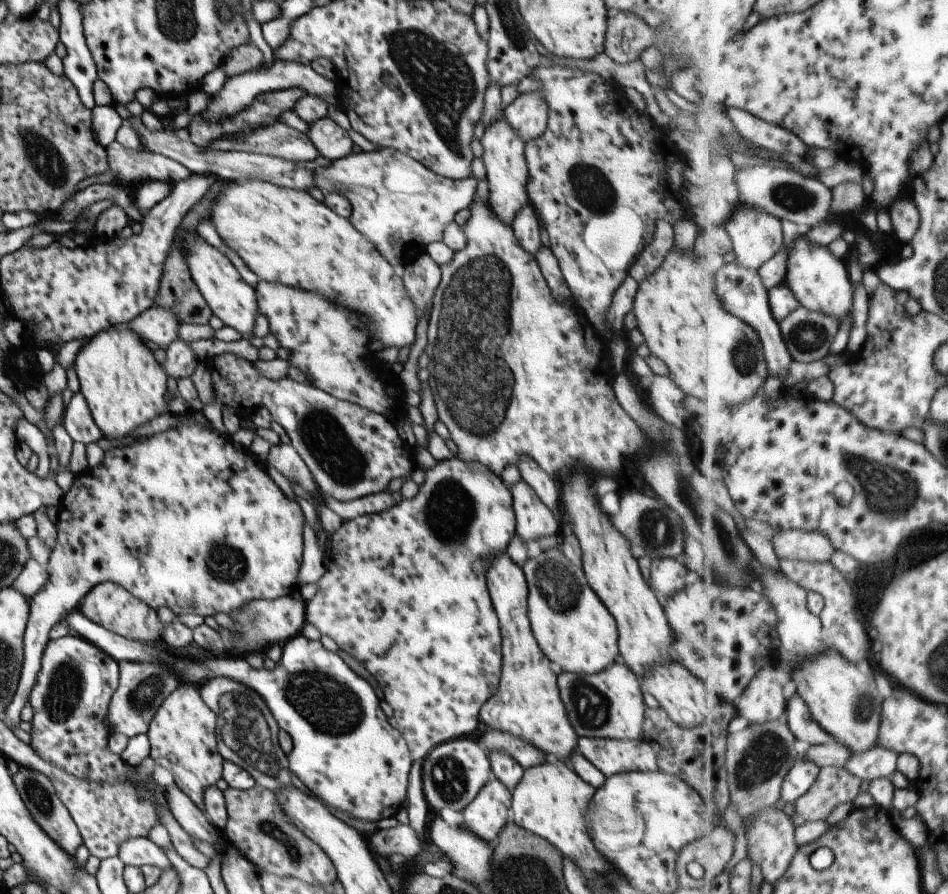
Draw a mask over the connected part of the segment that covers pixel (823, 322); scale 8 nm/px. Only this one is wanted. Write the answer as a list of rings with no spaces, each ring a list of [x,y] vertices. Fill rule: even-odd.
[[[804,306],[780,324],[793,358],[808,364],[831,354],[841,329],[839,318]]]

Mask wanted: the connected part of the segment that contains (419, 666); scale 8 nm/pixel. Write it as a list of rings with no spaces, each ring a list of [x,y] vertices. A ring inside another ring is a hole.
[[[456,456],[437,462],[426,470],[426,478],[418,493],[411,499],[402,499],[399,504],[379,513],[357,516],[344,521],[335,533],[331,533],[329,547],[323,553],[325,573],[316,583],[318,591],[311,601],[305,603],[305,622],[315,626],[322,635],[330,636],[336,644],[366,666],[384,693],[385,701],[393,710],[393,716],[400,726],[401,735],[408,745],[414,761],[422,761],[439,744],[467,737],[481,722],[482,705],[496,692],[502,674],[502,637],[499,620],[494,610],[486,578],[489,562],[502,551],[515,535],[515,514],[513,496],[504,481],[480,461],[465,461]]]

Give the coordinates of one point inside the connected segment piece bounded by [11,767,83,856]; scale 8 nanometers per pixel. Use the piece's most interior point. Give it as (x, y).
(39, 794)

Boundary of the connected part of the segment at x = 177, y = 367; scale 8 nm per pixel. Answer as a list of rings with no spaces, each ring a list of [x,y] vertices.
[[[174,339],[165,351],[167,360],[162,366],[167,376],[177,380],[185,376],[191,377],[196,370],[196,365],[202,361],[194,354],[191,344],[182,339]]]

